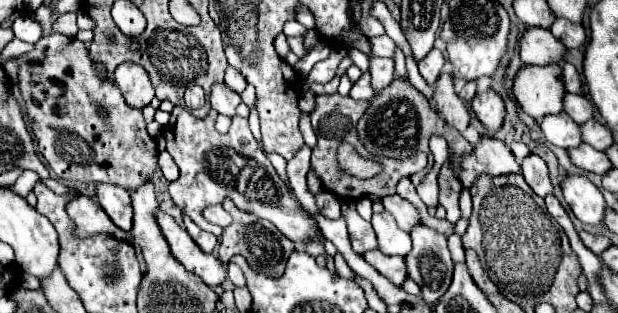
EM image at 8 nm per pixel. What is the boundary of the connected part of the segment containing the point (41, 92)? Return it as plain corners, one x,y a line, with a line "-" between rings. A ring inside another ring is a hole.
52,33
42,37
30,53
20,57
20,91
26,105
26,113
32,131
38,141
38,151
48,161
50,169
64,181
82,183
110,183
120,185
126,191
136,191
140,185
150,181
158,169
158,145
146,133
142,111
126,105
120,89
112,81
98,77
88,49
82,41

